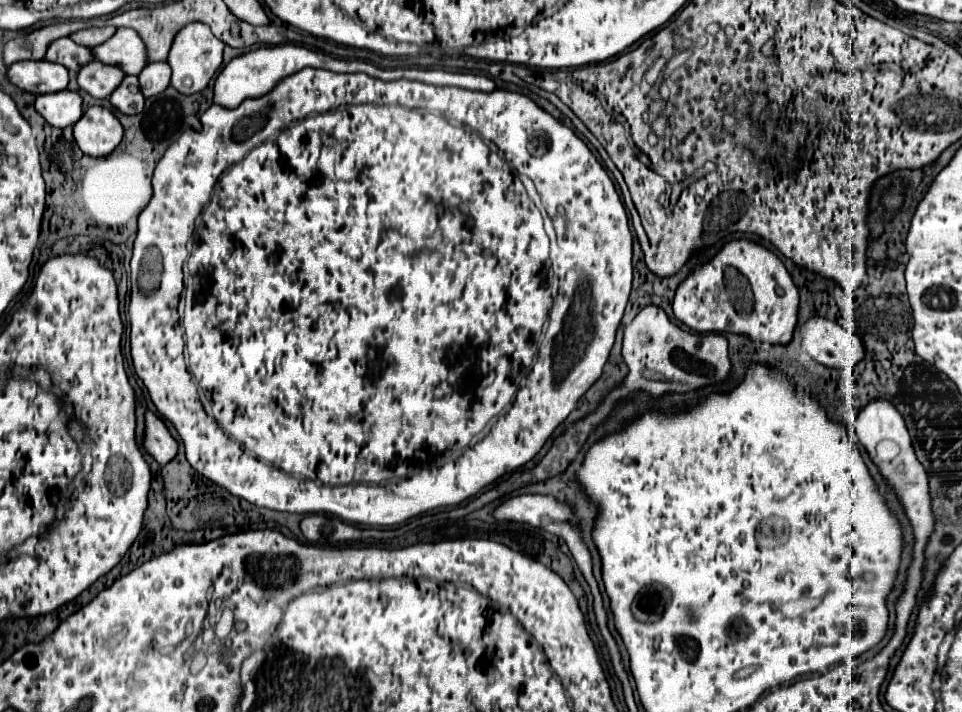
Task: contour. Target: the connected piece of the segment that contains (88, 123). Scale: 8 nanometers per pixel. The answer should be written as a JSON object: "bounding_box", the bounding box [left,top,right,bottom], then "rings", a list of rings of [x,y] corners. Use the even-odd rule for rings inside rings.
{"bounding_box":[74,105,122,157],"rings":[[[94,105],[74,123],[74,139],[86,155],[104,157],[122,141],[122,125],[108,109]]]}

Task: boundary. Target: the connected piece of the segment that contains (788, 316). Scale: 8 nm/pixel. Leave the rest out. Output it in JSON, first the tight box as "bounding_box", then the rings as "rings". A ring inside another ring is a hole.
{"bounding_box":[674,239,798,343],"rings":[[[734,239],[706,263],[696,265],[678,285],[674,295],[674,315],[698,333],[744,333],[754,341],[788,343],[798,315],[798,289],[784,263],[764,245]],[[726,269],[736,269],[736,277],[724,279]]]}

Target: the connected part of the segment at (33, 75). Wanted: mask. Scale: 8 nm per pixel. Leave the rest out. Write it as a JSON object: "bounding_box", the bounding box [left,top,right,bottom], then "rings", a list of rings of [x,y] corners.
{"bounding_box":[8,61,68,95],"rings":[[[20,61],[8,67],[8,79],[32,95],[56,93],[66,89],[68,69],[50,61]]]}

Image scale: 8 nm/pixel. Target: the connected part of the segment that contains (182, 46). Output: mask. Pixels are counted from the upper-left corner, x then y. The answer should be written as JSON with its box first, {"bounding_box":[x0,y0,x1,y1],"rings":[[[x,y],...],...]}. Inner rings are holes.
{"bounding_box":[168,23,224,95],"rings":[[[188,23],[184,25],[172,43],[172,49],[168,53],[168,65],[172,67],[172,87],[176,87],[176,91],[184,93],[184,95],[192,95],[202,91],[210,79],[214,77],[214,73],[218,71],[218,67],[222,65],[222,51],[224,51],[224,43],[220,39],[214,37],[214,33],[210,31],[210,27],[206,23]]]}

